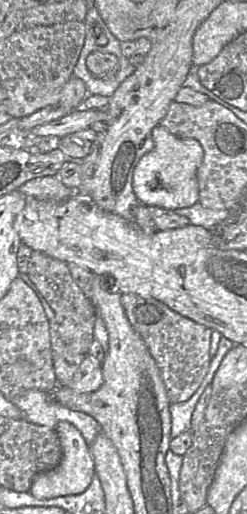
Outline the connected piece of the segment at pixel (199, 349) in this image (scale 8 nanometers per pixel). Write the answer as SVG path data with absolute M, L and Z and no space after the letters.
M128 293L121 294L120 302L129 323L146 344L160 370L170 403L186 402L209 370L212 329L180 315L154 298Z

